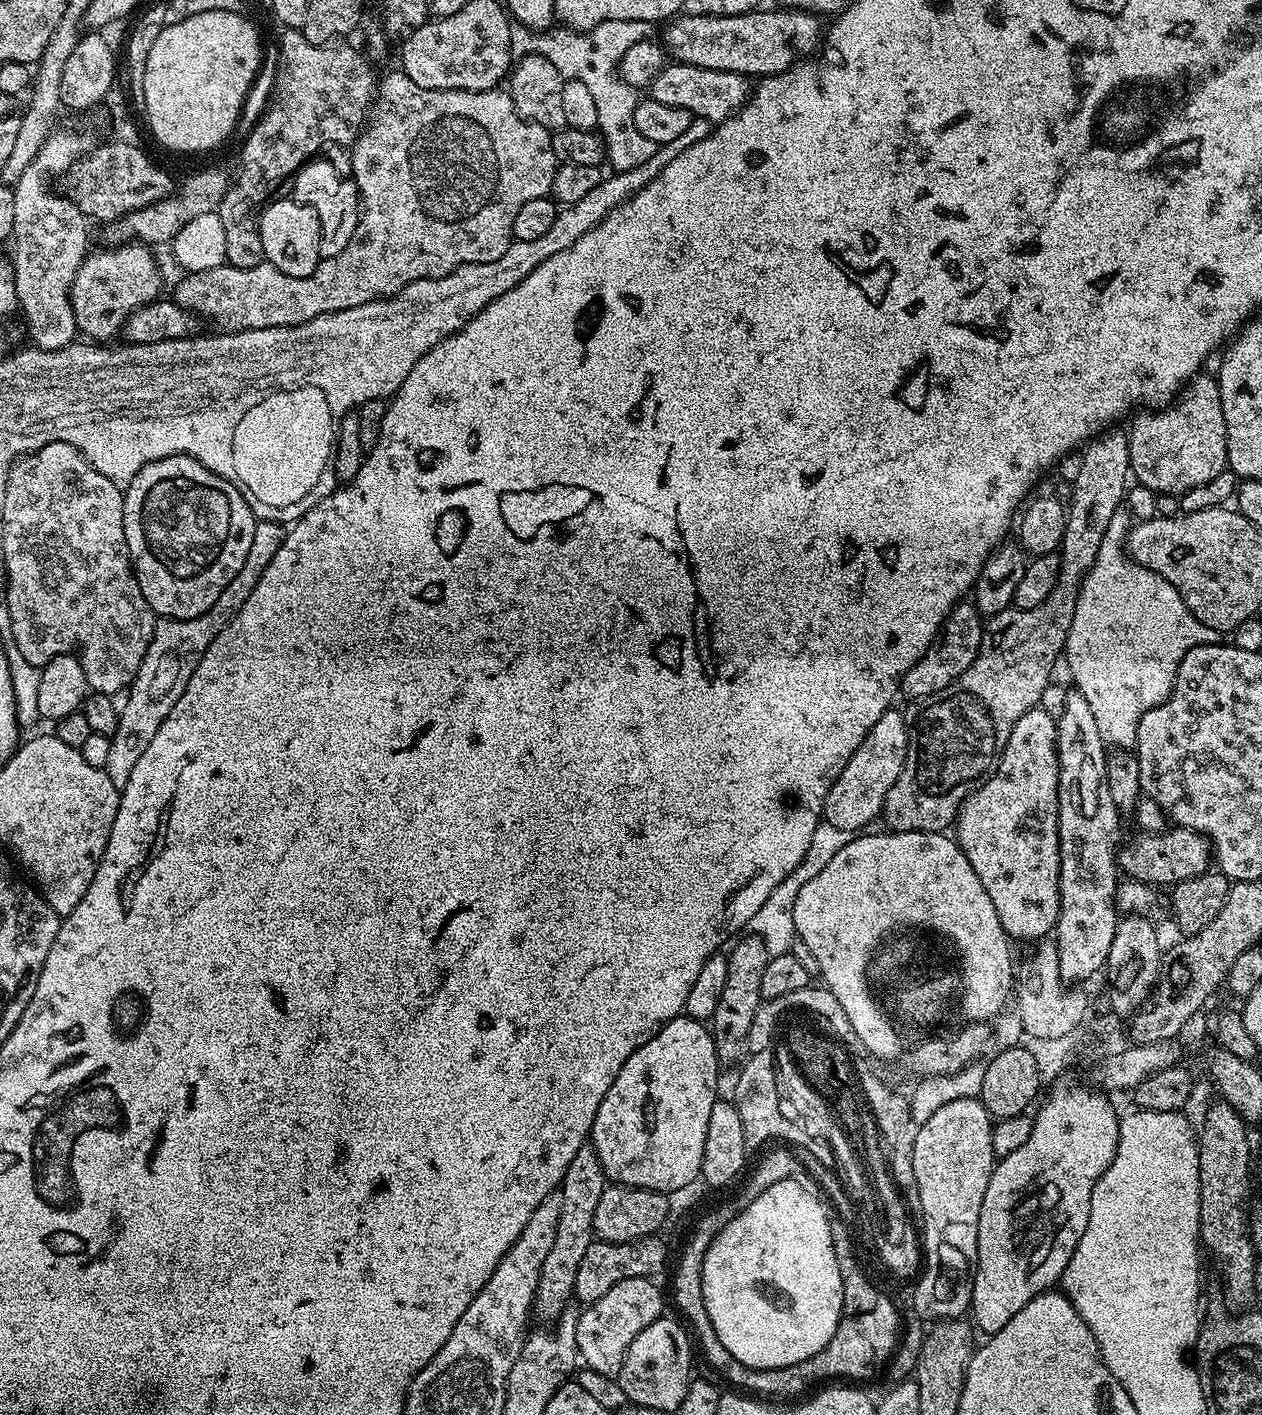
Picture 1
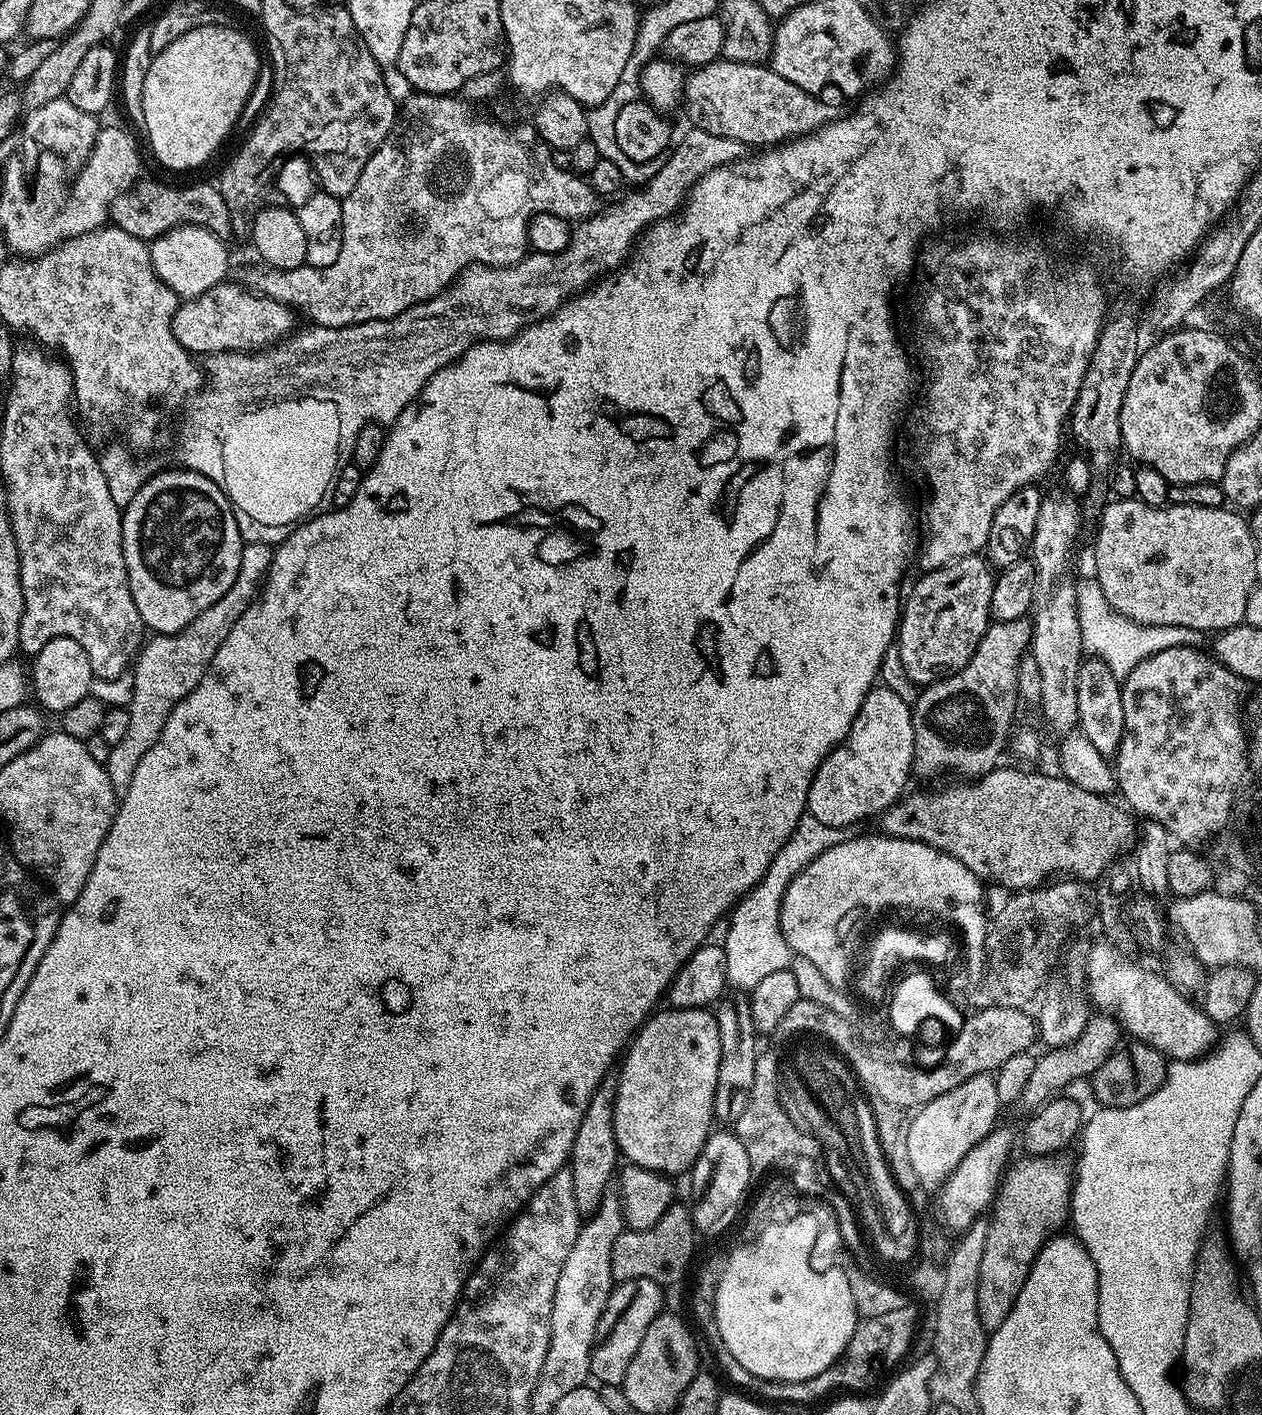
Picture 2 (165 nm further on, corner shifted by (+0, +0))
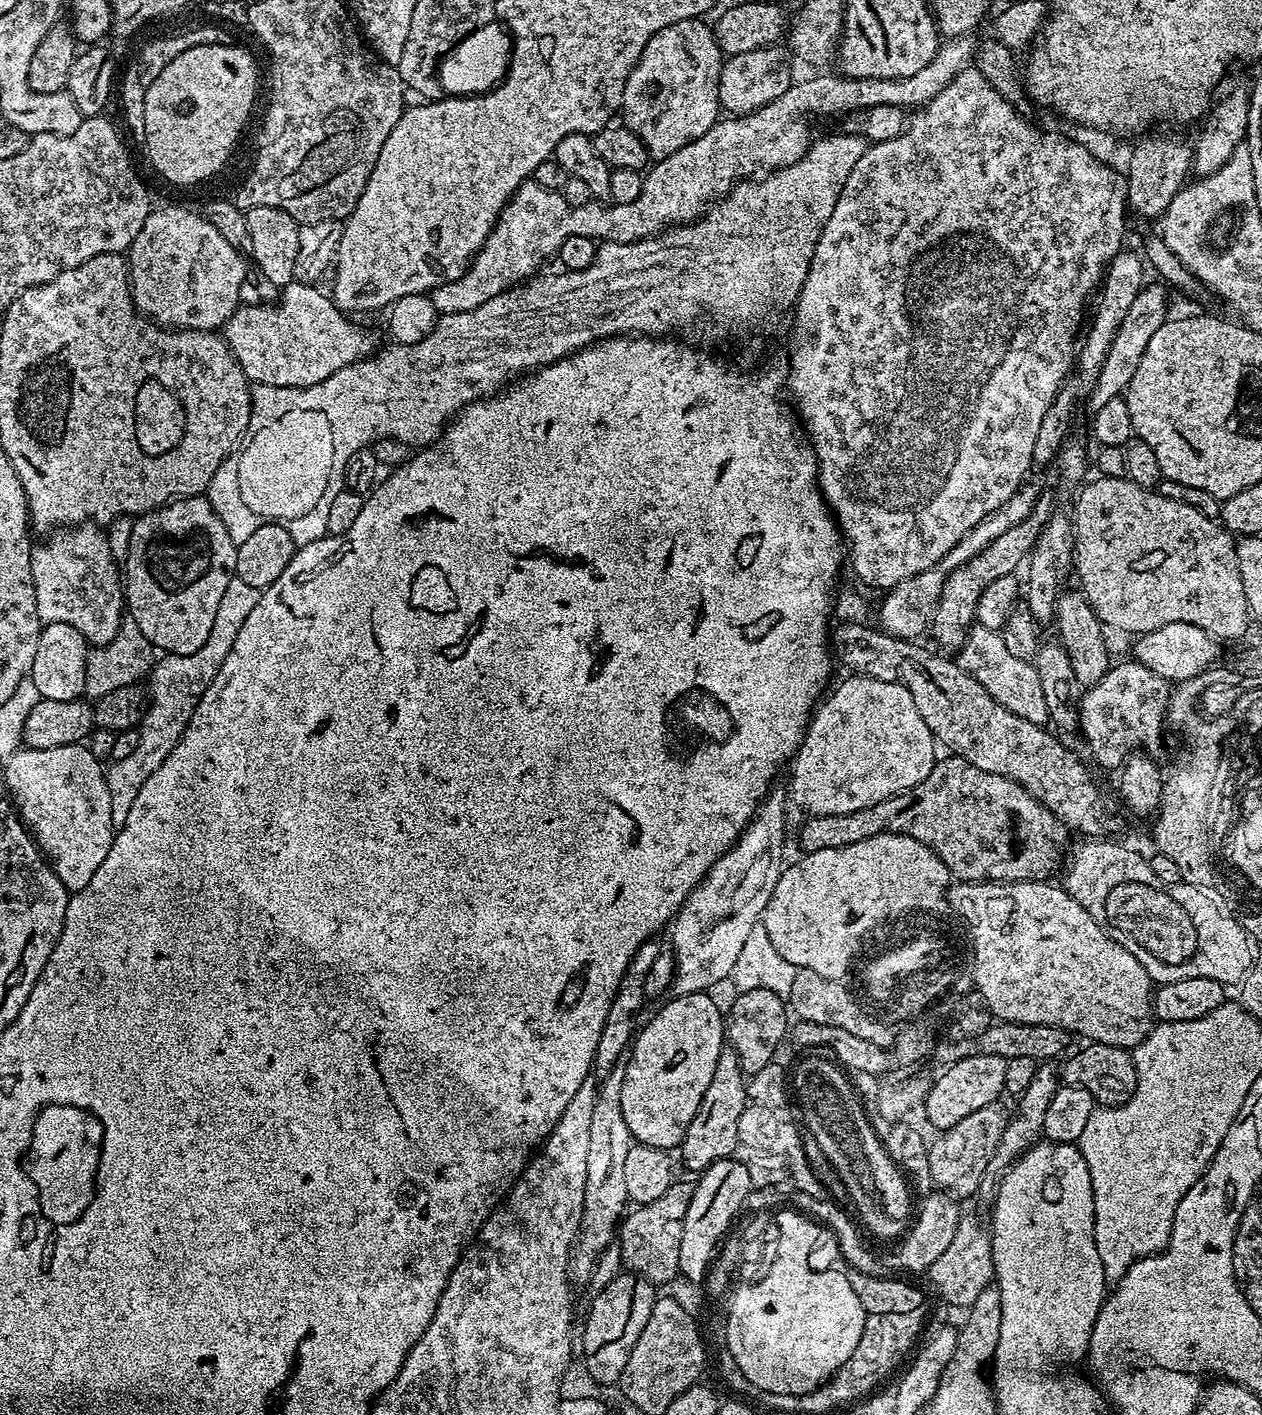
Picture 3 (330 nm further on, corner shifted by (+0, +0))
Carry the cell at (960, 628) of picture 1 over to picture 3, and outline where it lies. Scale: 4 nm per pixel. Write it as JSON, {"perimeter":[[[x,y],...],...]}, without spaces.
{"perimeter":[[[1041,491],[1037,495],[1034,510],[1022,522],[1018,522],[1018,526],[1010,526],[1010,530],[998,534],[998,538],[994,538],[994,542],[990,542],[990,546],[986,546],[986,550],[974,554],[974,558],[970,558],[962,566],[958,566],[944,579],[942,594],[938,598],[938,606],[934,610],[930,625],[930,636],[933,636],[941,644],[941,646],[939,645],[941,649],[959,650],[962,648],[969,630],[974,625],[978,610],[978,598],[982,596],[982,590],[986,590],[986,586],[990,586],[990,582],[994,582],[994,578],[1013,575],[1017,571],[1015,568],[1019,564],[1021,567],[1027,561],[1032,554],[1032,548],[1035,546],[1037,538],[1040,537],[1040,531],[1044,529],[1048,519],[1057,515],[1057,512],[1055,494]]]}

